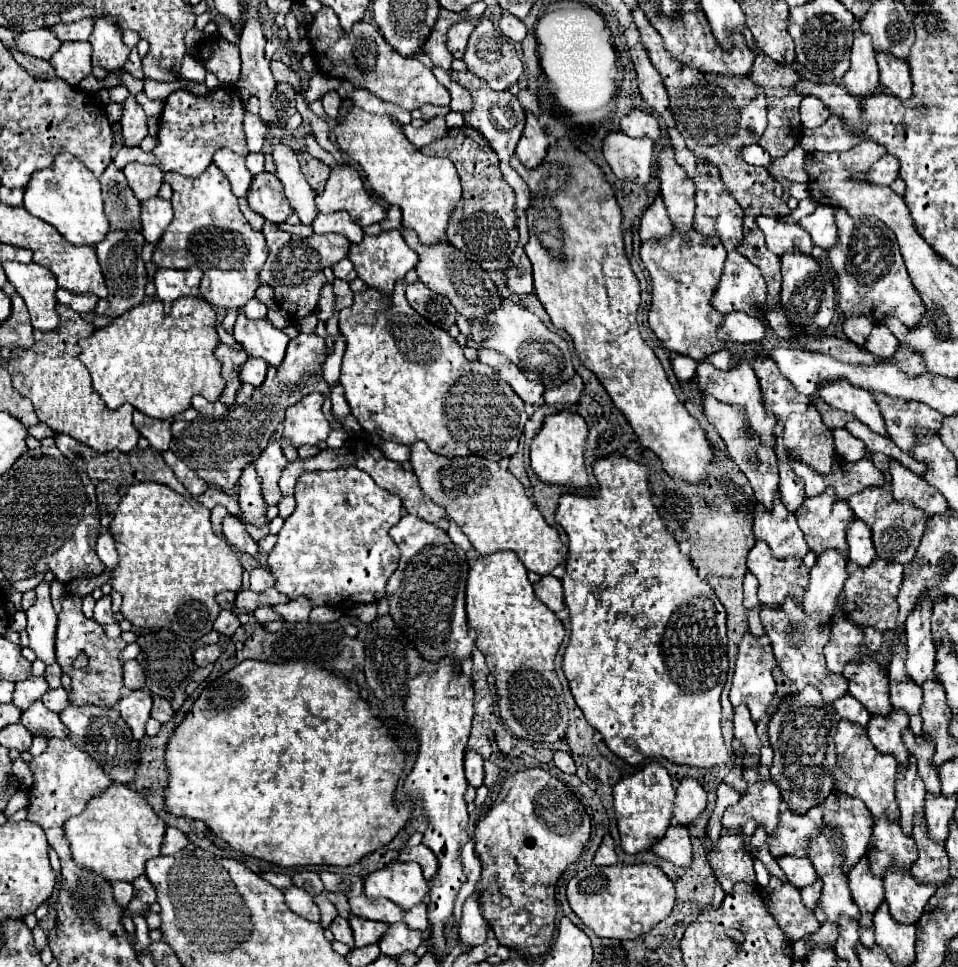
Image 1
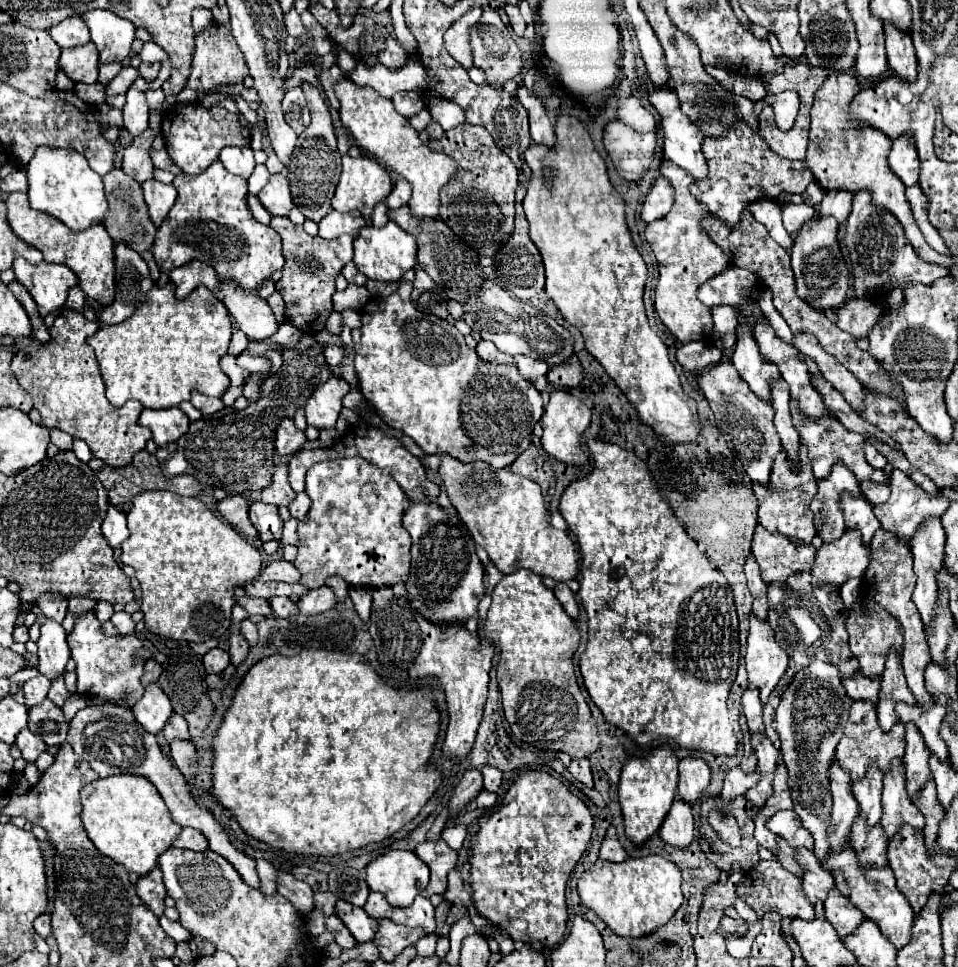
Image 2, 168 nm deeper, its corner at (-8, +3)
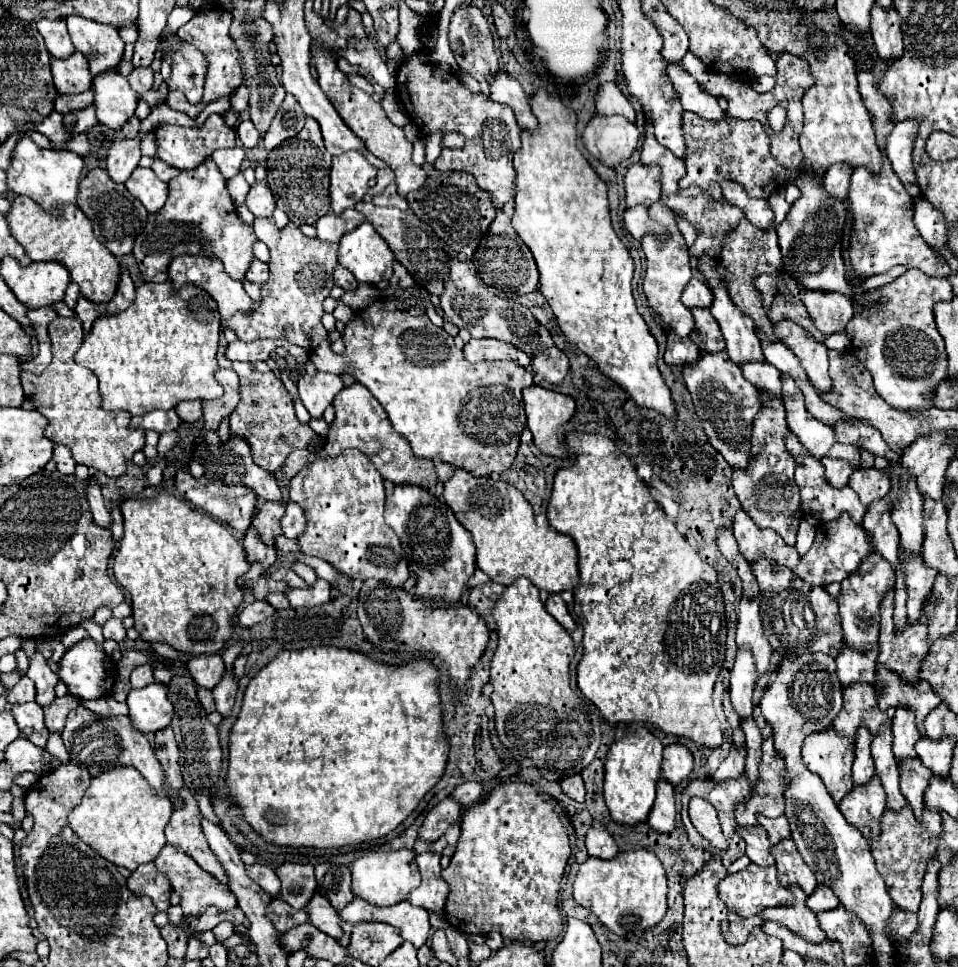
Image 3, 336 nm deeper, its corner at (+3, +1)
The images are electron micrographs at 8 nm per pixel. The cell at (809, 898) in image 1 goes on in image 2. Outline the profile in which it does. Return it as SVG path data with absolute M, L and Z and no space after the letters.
M798 849L796 859L804 869L802 885L804 885L804 893L806 893L808 901L812 905L816 905L818 901L824 901L828 891L834 887L834 877L828 871L822 871L820 861L808 849Z

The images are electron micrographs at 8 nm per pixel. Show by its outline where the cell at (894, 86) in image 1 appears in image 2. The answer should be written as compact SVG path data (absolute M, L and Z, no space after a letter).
M884 23L886 55L890 69L908 83L916 81L916 53L908 33L902 33L892 23Z

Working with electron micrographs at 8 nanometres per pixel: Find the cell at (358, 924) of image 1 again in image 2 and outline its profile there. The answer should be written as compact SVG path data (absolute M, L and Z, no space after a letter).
M338 901L336 913L344 921L344 925L350 929L350 933L354 935L354 939L358 943L368 943L368 941L374 939L374 933L378 929L378 921L374 917L370 919L368 913L364 913L362 907L350 905L346 901Z

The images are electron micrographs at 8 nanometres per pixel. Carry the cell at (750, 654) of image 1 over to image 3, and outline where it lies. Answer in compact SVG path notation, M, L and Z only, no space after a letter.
M757 595L755 599L747 599L747 597L741 599L739 619L737 619L737 645L751 647L753 657L757 661L757 673L763 675L769 669L771 645L767 637L763 635L759 603L761 603L761 595Z

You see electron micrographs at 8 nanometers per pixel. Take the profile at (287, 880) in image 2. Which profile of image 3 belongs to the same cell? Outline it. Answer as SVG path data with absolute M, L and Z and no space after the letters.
M255 863L255 865L247 865L245 869L247 869L247 875L249 875L265 893L269 893L271 897L275 897L275 895L279 893L281 883L279 883L279 877L275 875L275 871L273 871L271 867L265 867L265 865Z

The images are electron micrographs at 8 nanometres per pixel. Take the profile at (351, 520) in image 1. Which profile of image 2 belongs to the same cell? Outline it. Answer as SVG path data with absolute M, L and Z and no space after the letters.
M362 457L322 461L306 473L306 493L312 499L308 515L298 523L298 555L294 567L300 571L300 583L318 589L328 577L340 577L350 587L378 589L382 585L404 583L410 571L410 535L402 527L406 495L400 485L382 469L374 469Z

